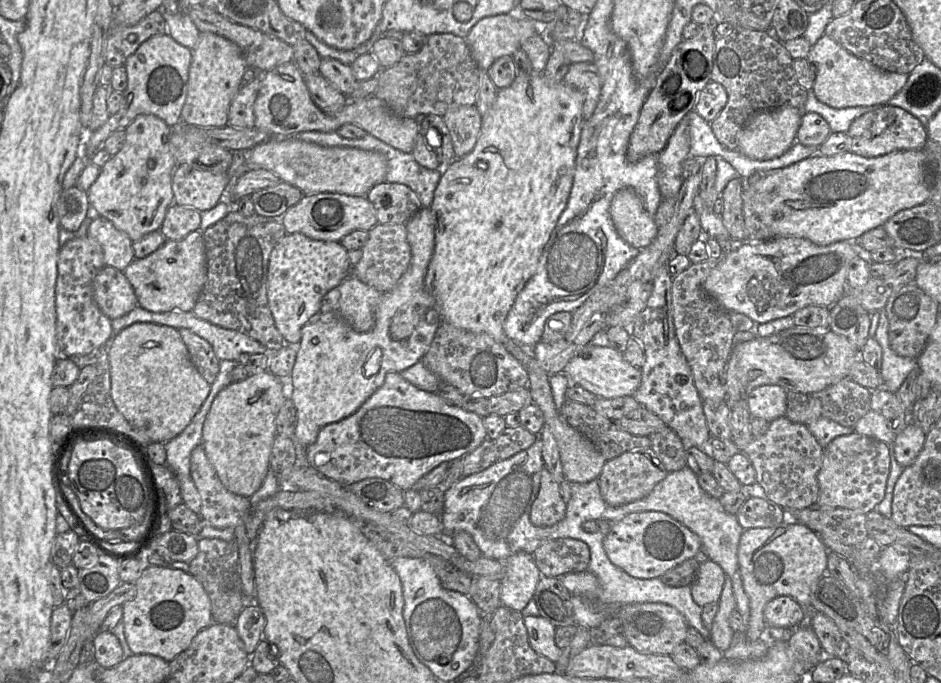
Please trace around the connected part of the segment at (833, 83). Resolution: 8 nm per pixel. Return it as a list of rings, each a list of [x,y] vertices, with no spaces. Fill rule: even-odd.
[[[823,35],[814,45],[807,59],[816,66],[812,91],[819,101],[832,108],[887,105],[906,84],[909,74],[889,72],[859,58]]]

